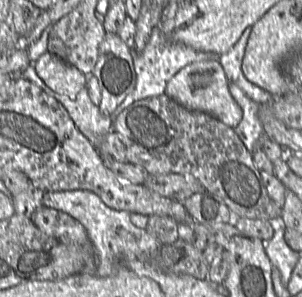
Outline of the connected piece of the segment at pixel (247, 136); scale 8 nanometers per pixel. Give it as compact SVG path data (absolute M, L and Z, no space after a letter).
M229 83L229 90L235 101L244 107L244 122L242 119L234 128L234 131L246 148L253 152L257 140L263 134L263 126L258 116L258 110L261 104L247 97L235 84Z

